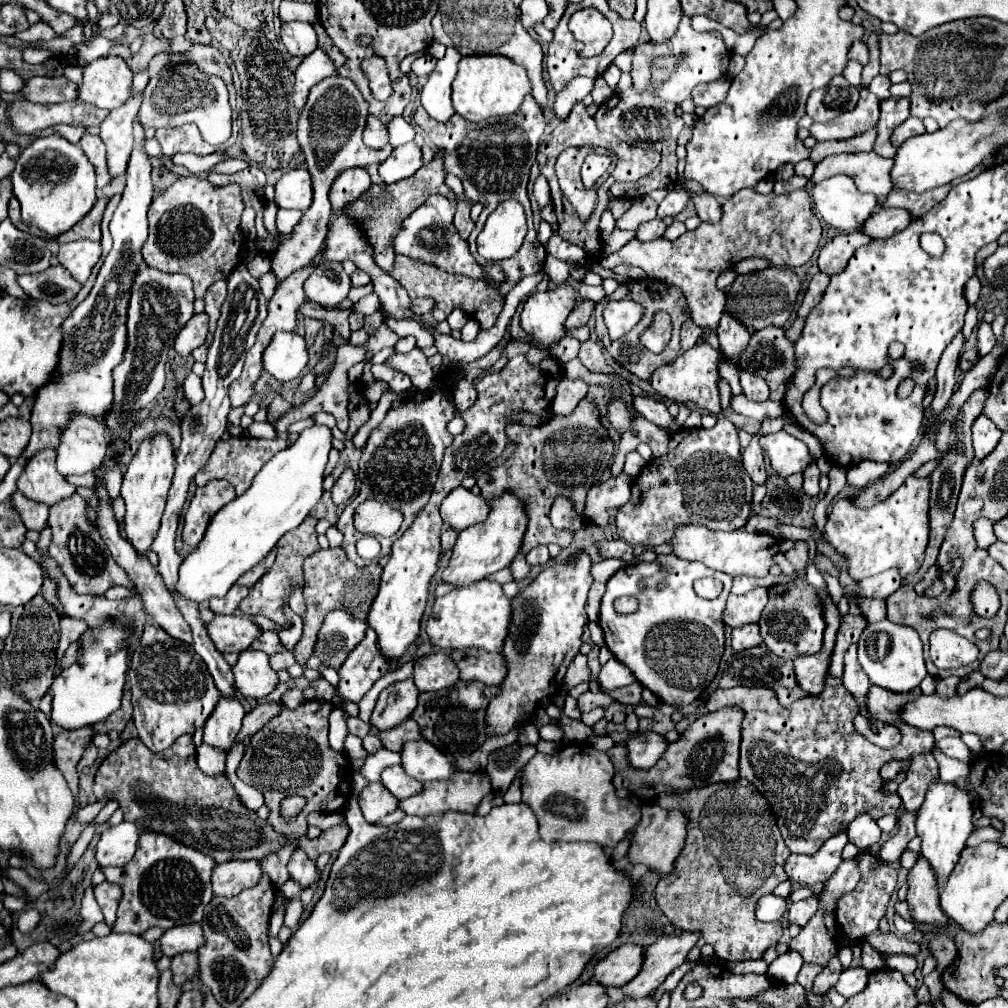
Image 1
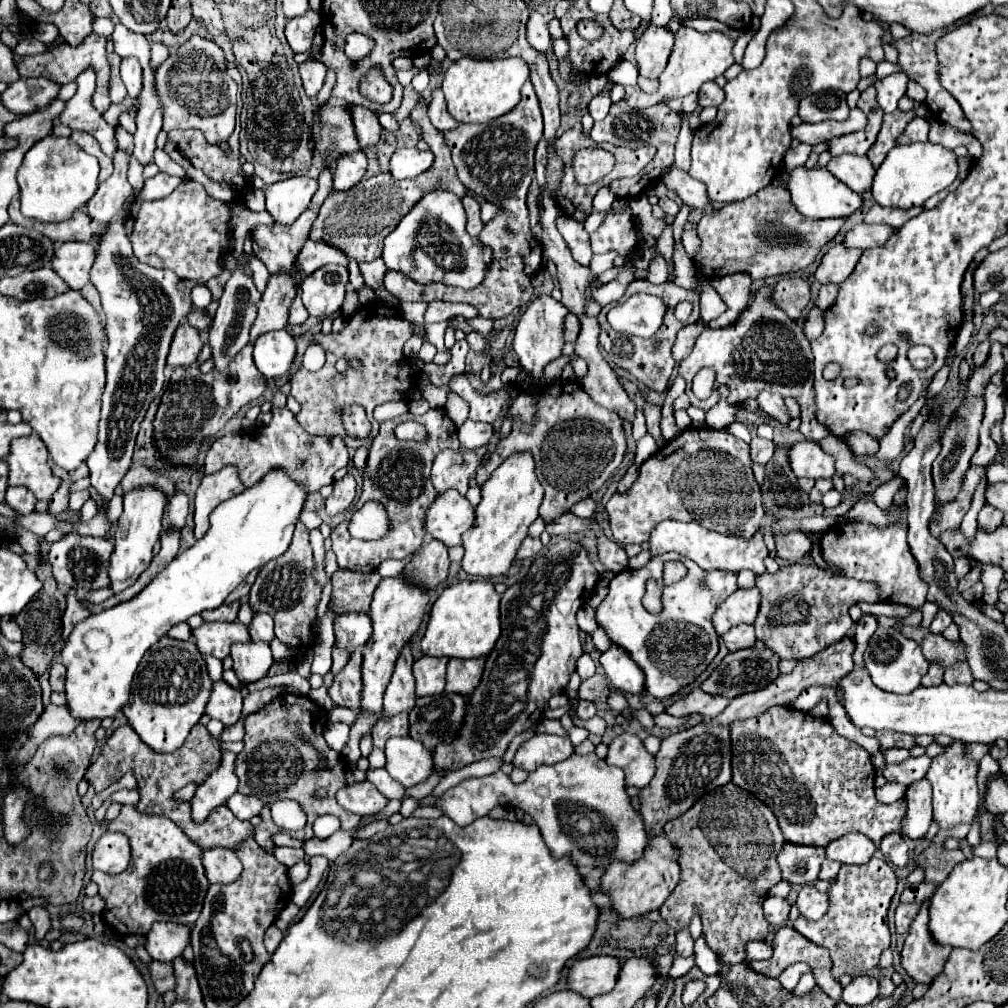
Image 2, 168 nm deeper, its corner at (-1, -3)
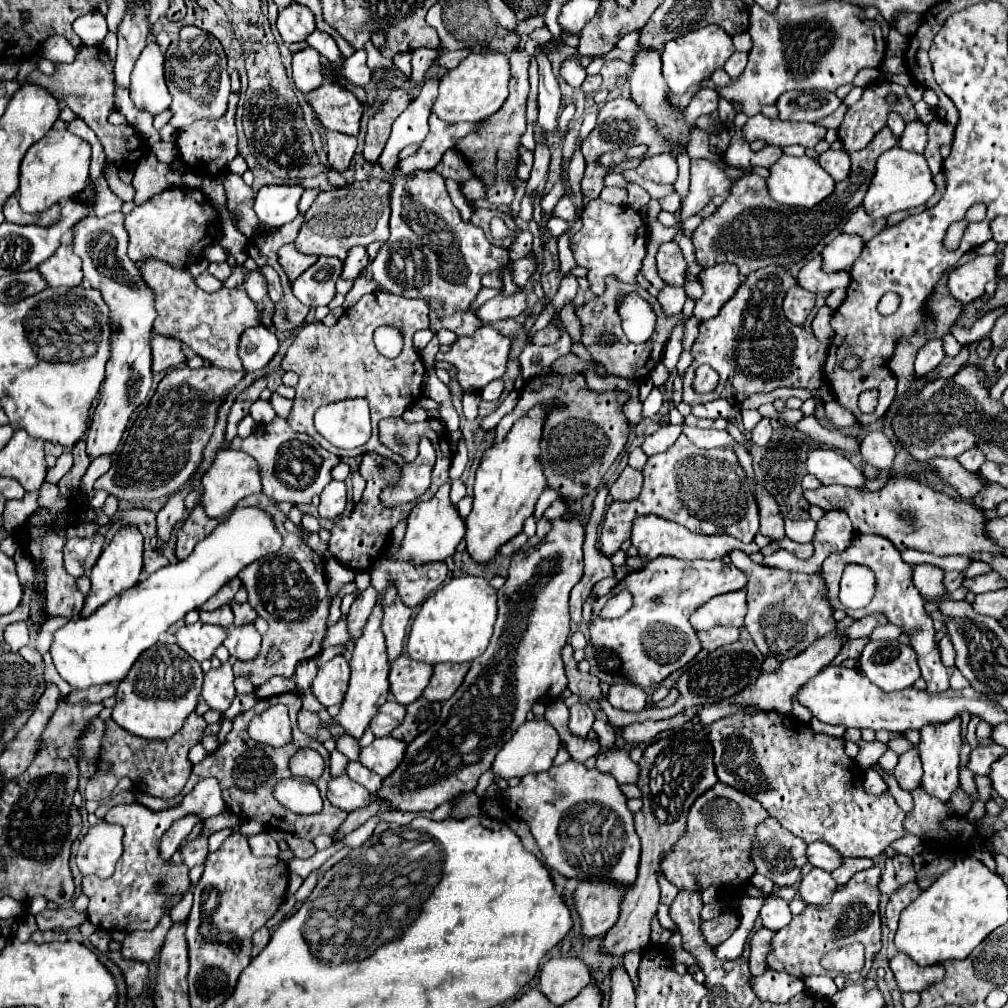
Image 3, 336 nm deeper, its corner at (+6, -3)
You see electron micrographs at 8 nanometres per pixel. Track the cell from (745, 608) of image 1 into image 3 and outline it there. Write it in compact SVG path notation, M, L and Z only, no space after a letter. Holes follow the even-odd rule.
M736 590L728 594L720 594L714 600L708 600L694 616L690 616L690 622L696 630L710 630L714 626L744 626L744 616L748 610L746 602L746 590Z

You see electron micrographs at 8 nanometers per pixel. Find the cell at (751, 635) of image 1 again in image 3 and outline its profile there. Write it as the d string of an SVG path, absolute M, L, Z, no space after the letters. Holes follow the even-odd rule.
M718 626L706 632L698 632L698 636L702 638L702 646L706 650L716 650L716 648L736 642L740 638L740 630L734 626Z

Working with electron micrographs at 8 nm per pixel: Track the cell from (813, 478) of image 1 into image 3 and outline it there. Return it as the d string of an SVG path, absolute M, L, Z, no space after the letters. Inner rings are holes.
M894 476L878 492L860 492L846 486L820 486L816 490L804 490L804 498L810 504L816 504L824 510L832 510L832 508L846 510L856 532L886 536L888 540L894 542L898 550L912 548L912 550L930 552L936 556L950 556L950 554L970 556L974 552L1004 556L1002 548L986 532L988 518L982 510L978 510L976 506L964 500L954 500L942 492L936 492L930 486L912 482L908 478ZM906 512L918 518L916 524L908 526L902 520Z

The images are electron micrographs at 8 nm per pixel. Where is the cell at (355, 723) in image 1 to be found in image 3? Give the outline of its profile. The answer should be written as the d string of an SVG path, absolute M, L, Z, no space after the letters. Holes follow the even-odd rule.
M296 690L296 694L302 698L302 708L306 708L306 710L310 710L310 712L320 712L320 710L326 710L318 700L316 700L316 696L312 696L312 692L310 690L306 690L306 692L300 692L300 690Z

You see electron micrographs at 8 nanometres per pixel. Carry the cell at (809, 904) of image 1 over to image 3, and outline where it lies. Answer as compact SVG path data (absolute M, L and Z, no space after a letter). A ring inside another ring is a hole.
M812 870L810 874L806 874L800 880L800 898L810 904L810 906L826 906L832 898L832 894L836 892L838 884L832 880L830 874L826 874L824 870Z

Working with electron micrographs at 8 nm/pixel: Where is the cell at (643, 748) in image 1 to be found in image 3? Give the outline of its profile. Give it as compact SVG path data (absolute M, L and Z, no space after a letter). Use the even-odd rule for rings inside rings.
M612 748L612 750L600 752L596 766L602 772L610 772L618 780L618 784L628 784L628 782L636 784L640 778L640 766L632 762L628 750L624 748Z

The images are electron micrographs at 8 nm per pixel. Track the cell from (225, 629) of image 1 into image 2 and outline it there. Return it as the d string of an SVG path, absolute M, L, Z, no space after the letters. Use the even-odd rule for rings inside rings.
M205 622L193 630L195 644L203 656L225 658L229 656L229 646L233 642L247 642L249 630L239 622Z

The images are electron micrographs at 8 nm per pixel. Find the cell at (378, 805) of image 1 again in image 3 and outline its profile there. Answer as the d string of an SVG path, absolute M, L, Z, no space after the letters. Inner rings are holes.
M338 776L328 784L328 800L346 812L352 812L358 808L366 808L372 802L372 794L348 776Z

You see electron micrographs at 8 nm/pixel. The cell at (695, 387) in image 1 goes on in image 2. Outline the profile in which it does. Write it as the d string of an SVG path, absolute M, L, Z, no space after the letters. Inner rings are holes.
M773 284L761 286L751 306L741 312L737 322L729 328L705 328L703 334L697 338L693 352L679 364L679 374L687 380L687 396L691 398L691 404L709 410L719 402L719 394L713 392L709 400L697 400L691 392L691 380L693 376L703 368L715 368L717 372L717 384L715 386L727 386L729 388L729 404L743 404L749 398L757 398L761 390L767 392L779 392L785 398L793 396L801 404L801 426L799 432L813 442L823 440L829 436L829 430L825 424L817 420L817 406L815 406L815 392L813 392L813 352L811 344L803 332L803 328L785 316L777 304L773 304Z

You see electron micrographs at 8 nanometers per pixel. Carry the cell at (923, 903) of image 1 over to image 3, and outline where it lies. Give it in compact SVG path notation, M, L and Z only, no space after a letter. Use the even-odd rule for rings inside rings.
M898 952L892 960L890 960L890 968L894 972L894 978L898 982L898 988L902 992L922 992L928 984L940 982L944 978L944 966L942 964L932 964L932 966L918 966L914 964L914 960L904 954Z

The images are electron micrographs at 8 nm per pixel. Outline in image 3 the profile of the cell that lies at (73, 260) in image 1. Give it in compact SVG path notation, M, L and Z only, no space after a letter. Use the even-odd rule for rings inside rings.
M62 244L48 260L38 266L40 274L50 286L74 288L82 282L82 268L78 256L72 252L72 246Z

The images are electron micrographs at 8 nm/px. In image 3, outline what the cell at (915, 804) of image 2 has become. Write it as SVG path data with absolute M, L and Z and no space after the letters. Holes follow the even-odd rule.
M914 748L914 752L906 752L900 756L898 766L894 768L894 776L900 784L900 788L906 792L912 792L914 788L920 786L922 764L920 764L920 756L918 756L916 748Z

